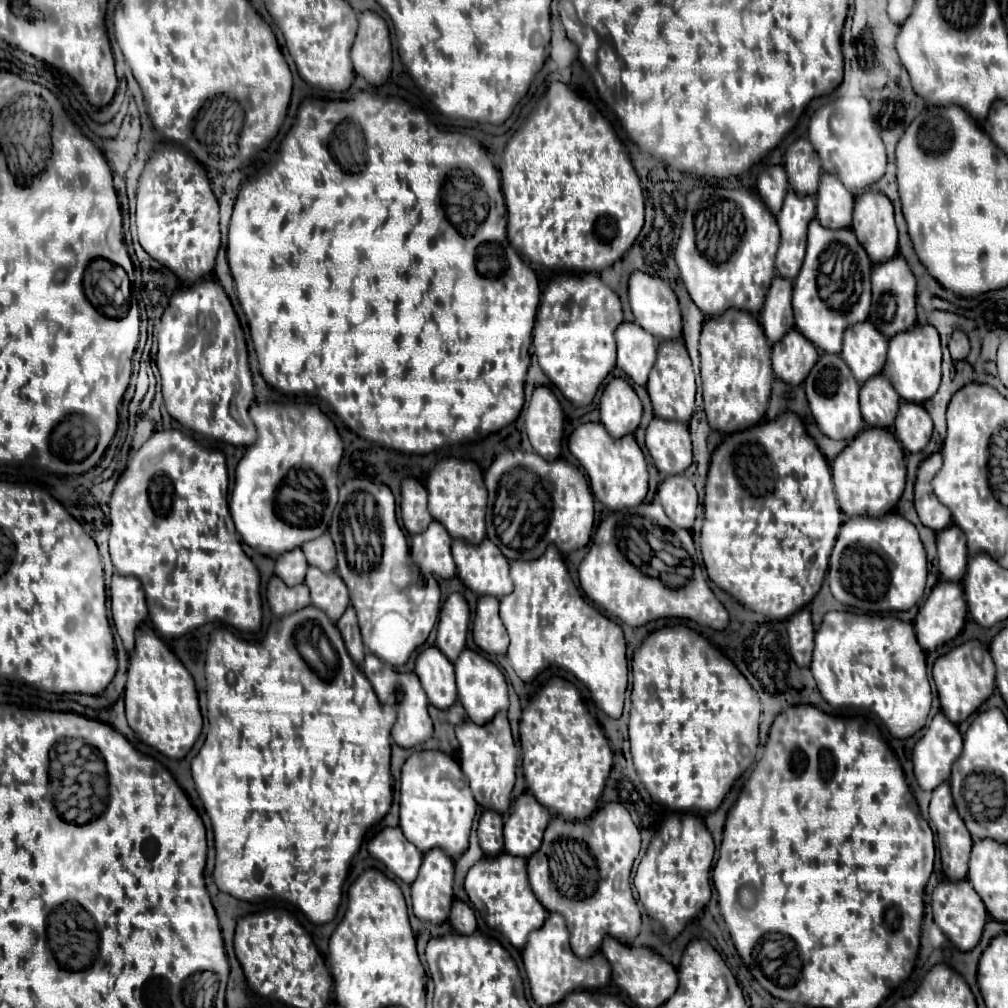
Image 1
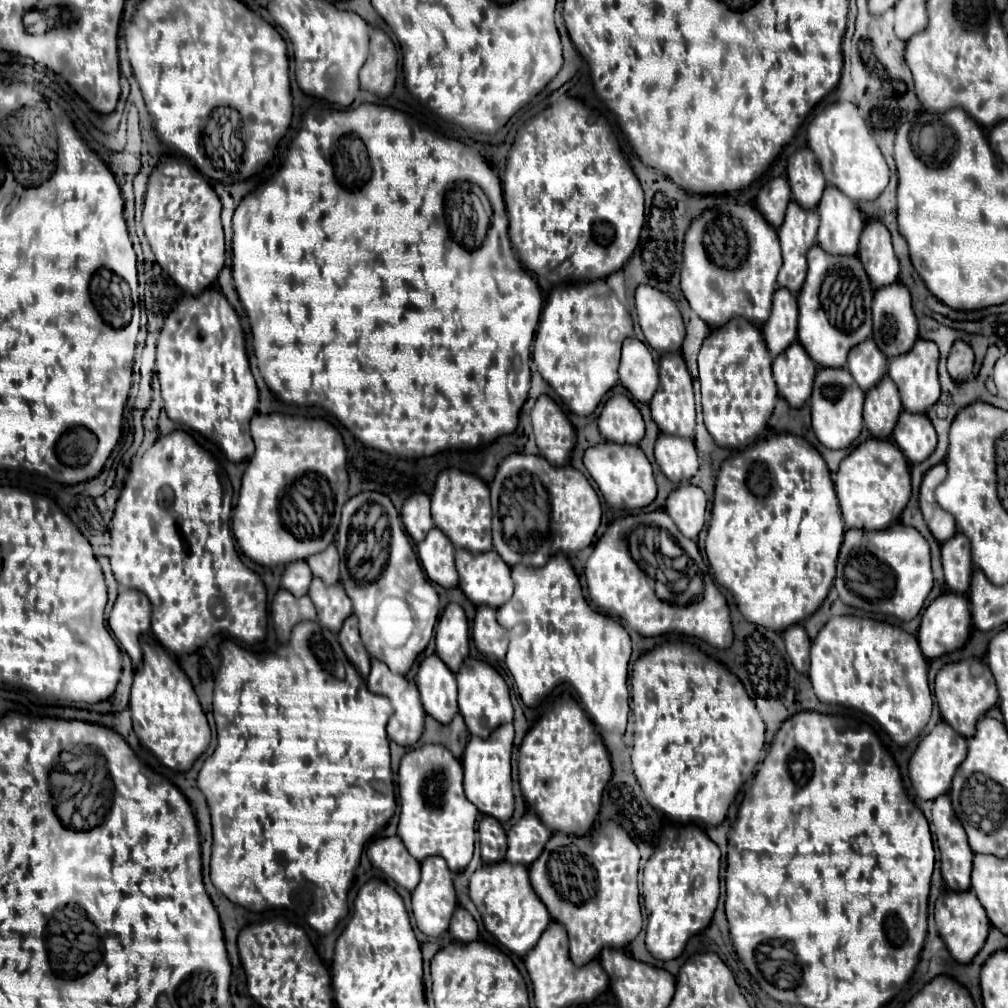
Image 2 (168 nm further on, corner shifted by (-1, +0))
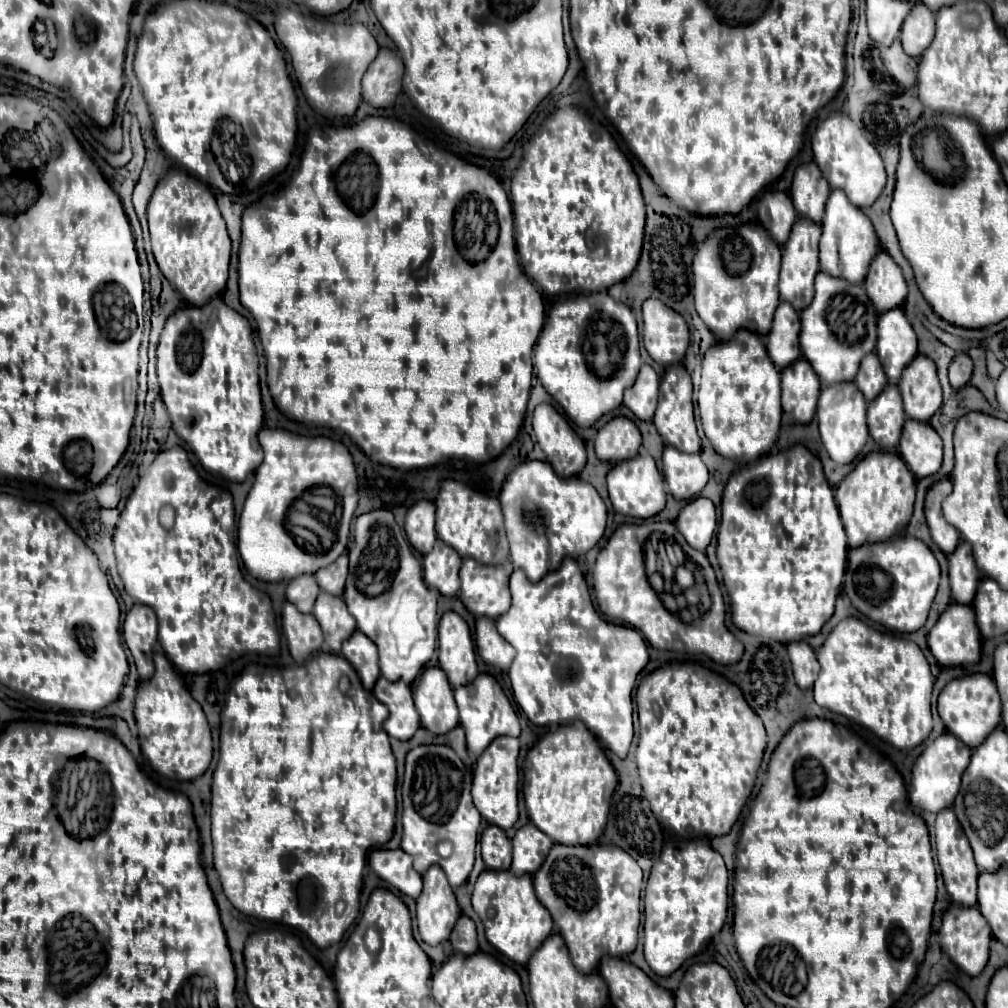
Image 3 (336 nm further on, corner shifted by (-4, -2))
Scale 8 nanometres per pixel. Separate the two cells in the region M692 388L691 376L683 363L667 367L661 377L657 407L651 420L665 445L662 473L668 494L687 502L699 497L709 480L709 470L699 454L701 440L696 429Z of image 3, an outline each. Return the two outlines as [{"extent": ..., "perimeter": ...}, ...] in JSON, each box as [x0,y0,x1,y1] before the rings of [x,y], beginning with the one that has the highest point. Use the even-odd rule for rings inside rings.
[{"extent":[651,363,701,454],"perimeter":[[[683,363],[667,367],[665,374],[661,377],[657,407],[651,420],[658,430],[658,434],[662,437],[664,445],[674,446],[674,449],[678,449],[685,454],[694,454],[701,451],[701,440],[696,429],[696,412],[692,388],[691,376]]]},{"extent":[662,445,709,502],"perimeter":[[[669,445],[663,452],[662,473],[668,494],[687,502],[699,497],[709,480],[709,470],[700,454],[685,454]]]}]

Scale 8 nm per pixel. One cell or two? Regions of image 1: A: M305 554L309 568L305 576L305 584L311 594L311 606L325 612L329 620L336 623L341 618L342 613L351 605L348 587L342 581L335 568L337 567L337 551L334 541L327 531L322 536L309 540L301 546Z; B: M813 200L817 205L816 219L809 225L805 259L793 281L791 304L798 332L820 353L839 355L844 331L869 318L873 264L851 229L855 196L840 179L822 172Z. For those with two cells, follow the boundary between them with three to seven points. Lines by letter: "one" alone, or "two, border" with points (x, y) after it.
A: two, border (309, 566), (313, 565), (323, 571), (334, 571)
B: two, border (816, 219), (826, 227), (850, 229)

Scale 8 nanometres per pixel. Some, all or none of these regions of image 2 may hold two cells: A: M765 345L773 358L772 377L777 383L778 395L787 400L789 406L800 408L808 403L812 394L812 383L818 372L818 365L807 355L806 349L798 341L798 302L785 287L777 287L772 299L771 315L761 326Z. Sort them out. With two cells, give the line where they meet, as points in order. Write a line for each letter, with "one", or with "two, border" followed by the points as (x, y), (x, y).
A: two, border (797, 341), (794, 340), (773, 358)

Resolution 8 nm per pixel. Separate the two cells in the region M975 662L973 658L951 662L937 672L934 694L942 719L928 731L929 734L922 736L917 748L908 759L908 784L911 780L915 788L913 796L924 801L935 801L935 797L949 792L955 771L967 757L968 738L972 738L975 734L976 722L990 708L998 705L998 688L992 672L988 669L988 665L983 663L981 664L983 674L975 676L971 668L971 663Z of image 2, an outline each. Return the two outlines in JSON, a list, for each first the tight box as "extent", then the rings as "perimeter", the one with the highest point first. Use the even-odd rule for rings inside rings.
[{"extent":[935,659,998,738],"perimeter":[[[964,659],[958,662],[951,662],[945,664],[943,668],[937,672],[935,678],[935,697],[936,704],[939,707],[941,718],[947,722],[955,732],[965,736],[965,738],[972,738],[976,731],[976,722],[987,713],[990,708],[998,705],[998,688],[996,680],[988,669],[988,665],[981,664],[983,667],[983,674],[975,676],[971,663],[976,660]]]},{"extent":[908,719,968,801],"perimeter":[[[943,719],[938,722],[929,734],[922,736],[918,746],[908,759],[908,784],[911,780],[915,793],[913,796],[924,801],[935,801],[935,797],[948,793],[952,786],[952,779],[959,765],[968,754],[968,739],[955,732]]]}]

